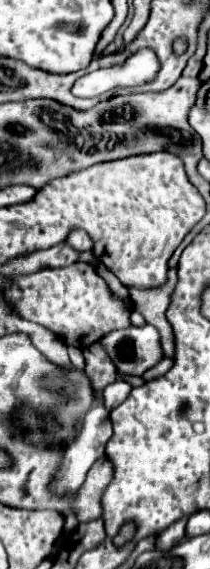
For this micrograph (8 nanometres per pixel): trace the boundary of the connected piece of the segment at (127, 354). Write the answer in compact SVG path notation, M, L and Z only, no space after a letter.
M150 324L142 328L130 326L124 330L112 330L110 334L100 338L100 344L106 346L106 354L110 354L110 360L114 362L114 366L118 366L118 376L142 376L148 368L152 368L162 358L158 330Z

